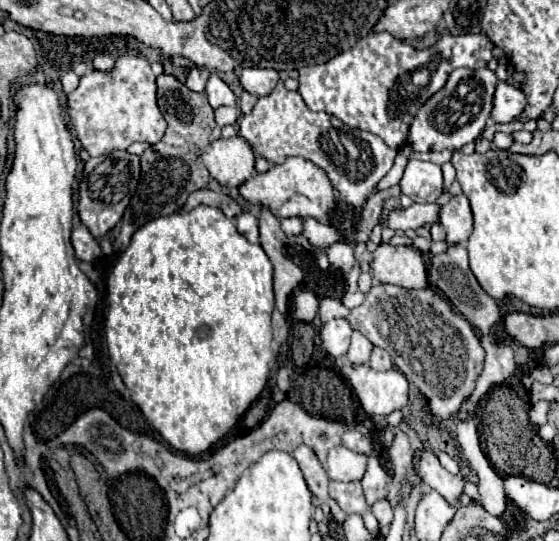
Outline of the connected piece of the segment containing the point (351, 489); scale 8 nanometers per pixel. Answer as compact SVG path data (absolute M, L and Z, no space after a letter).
M330 481L330 497L340 505L344 513L364 513L368 509L360 483Z

